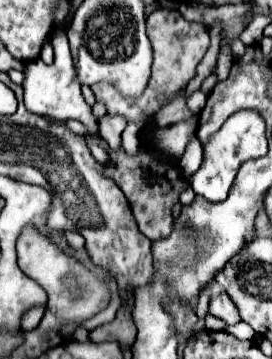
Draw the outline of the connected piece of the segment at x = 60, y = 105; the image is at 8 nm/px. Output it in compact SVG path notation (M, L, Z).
M56 28L52 32L52 46L54 46L54 64L46 66L40 58L30 60L24 64L24 104L30 112L42 114L42 116L52 116L54 120L66 122L66 120L80 120L84 126L92 132L98 134L98 120L92 116L90 106L84 102L84 96L80 92L80 84L76 78L76 70L72 64L70 56L70 46L64 28Z

